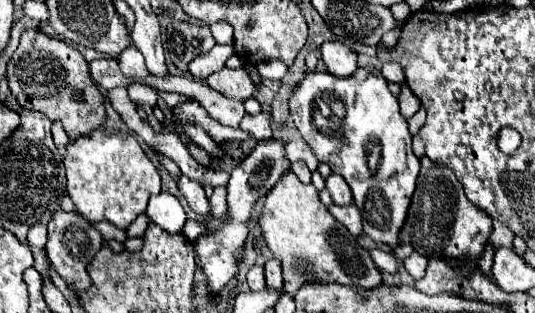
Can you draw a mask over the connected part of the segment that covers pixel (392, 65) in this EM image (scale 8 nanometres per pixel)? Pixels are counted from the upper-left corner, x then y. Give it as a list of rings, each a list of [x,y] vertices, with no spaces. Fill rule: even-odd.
[[[395,61],[385,63],[383,69],[381,69],[381,75],[383,75],[387,81],[393,81],[395,85],[403,85],[403,81],[405,81],[405,75],[403,75],[401,65],[395,63]]]

